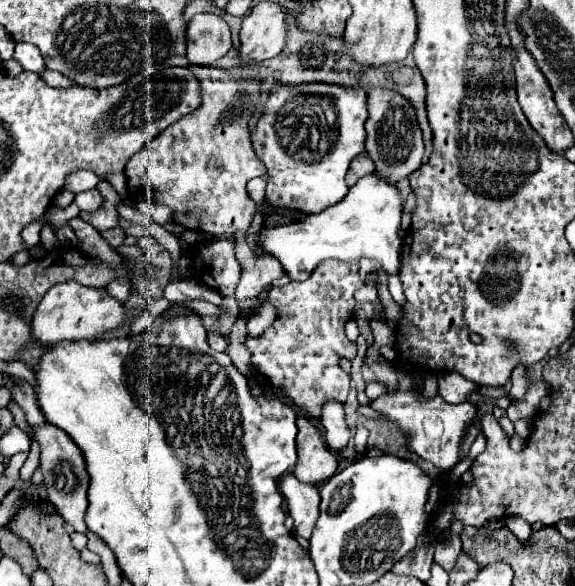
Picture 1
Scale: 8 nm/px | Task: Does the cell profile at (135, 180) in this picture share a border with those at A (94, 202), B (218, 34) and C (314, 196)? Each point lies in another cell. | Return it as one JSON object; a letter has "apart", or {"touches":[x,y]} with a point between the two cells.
{"A":"apart","B":{"touches":[198,64]},"C":{"touches":[256,155]}}

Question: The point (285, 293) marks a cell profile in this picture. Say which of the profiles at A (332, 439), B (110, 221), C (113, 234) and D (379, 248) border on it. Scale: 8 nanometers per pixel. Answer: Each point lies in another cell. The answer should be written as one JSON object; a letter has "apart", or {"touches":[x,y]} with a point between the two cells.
{"A":{"touches":[327,403]},"B":"apart","C":"apart","D":{"touches":[323,262]}}

